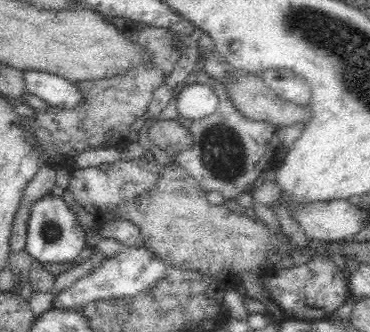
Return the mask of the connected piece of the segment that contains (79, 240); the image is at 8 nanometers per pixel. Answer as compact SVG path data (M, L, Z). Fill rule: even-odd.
M53 194L41 196L31 206L29 216L27 216L25 252L29 252L29 256L41 264L47 264L47 262L59 262L61 264L61 262L73 262L83 248L87 248L85 232L81 230L75 216L69 212L67 204L63 202L63 196L53 196Z

